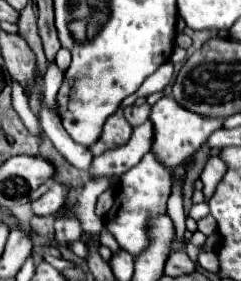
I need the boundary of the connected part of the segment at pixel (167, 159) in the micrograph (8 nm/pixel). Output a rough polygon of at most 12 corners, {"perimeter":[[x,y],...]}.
{"perimeter":[[161,97],[149,119],[153,153],[183,163],[225,119],[185,111]]}

